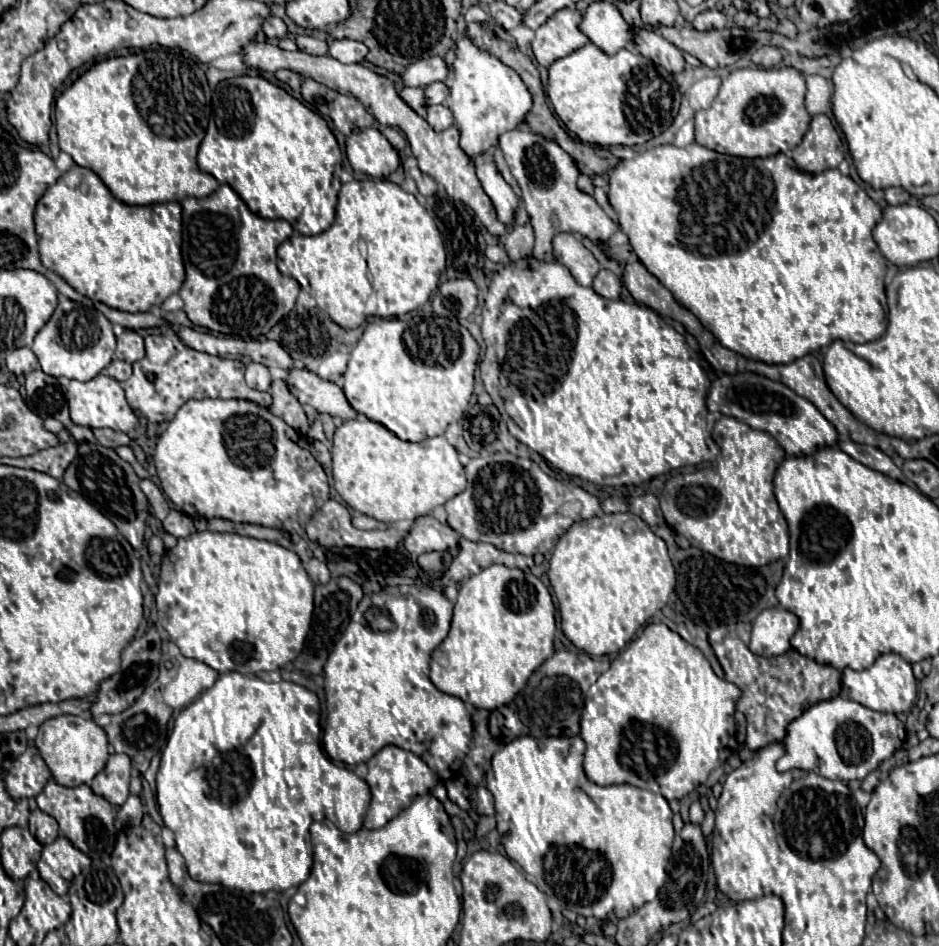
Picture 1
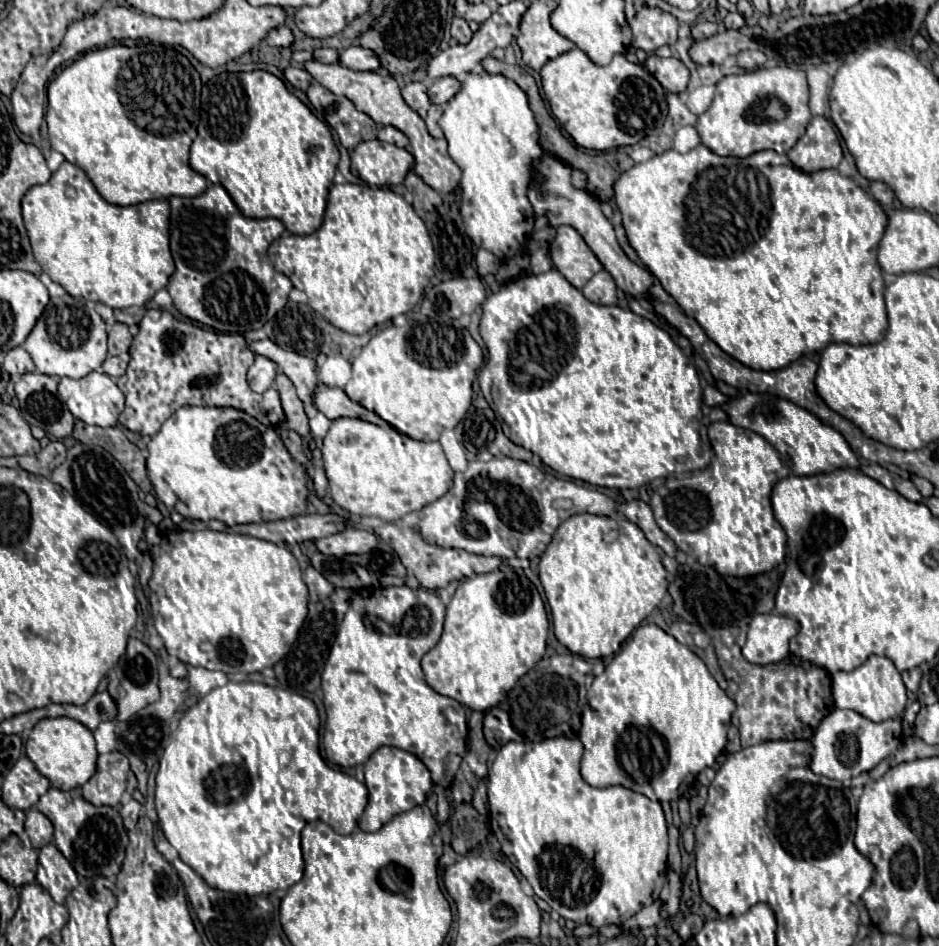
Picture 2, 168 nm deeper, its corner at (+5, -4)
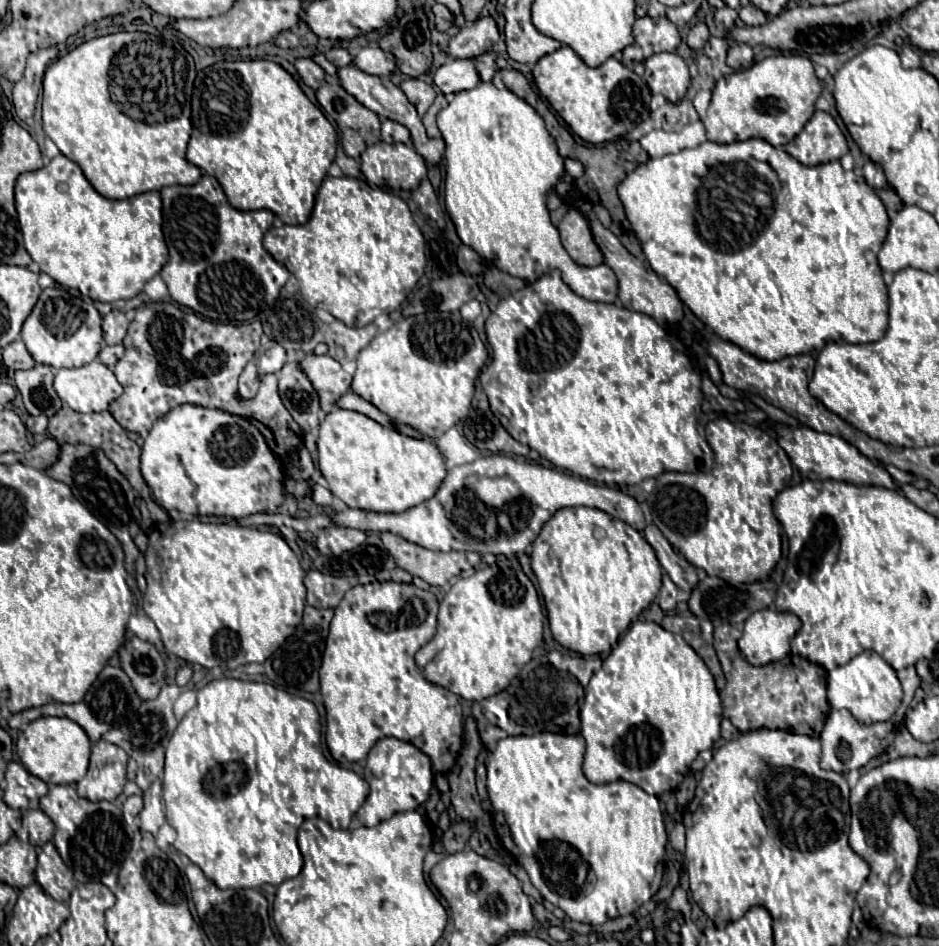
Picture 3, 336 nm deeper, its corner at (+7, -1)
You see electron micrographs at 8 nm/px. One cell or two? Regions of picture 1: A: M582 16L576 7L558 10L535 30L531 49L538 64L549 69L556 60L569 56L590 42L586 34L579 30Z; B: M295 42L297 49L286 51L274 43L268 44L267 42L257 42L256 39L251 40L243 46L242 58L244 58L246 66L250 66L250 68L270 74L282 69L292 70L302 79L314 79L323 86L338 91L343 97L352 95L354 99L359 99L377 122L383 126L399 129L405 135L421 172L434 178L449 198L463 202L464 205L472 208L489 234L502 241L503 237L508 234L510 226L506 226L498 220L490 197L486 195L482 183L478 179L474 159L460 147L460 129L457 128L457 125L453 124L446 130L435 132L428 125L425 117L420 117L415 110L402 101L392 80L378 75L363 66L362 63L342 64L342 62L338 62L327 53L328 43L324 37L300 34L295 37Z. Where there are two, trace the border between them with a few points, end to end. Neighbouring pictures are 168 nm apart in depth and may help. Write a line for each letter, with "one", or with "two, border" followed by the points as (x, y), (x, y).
A: one
B: two, border (297, 49), (299, 48), (307, 53), (317, 55), (327, 53)

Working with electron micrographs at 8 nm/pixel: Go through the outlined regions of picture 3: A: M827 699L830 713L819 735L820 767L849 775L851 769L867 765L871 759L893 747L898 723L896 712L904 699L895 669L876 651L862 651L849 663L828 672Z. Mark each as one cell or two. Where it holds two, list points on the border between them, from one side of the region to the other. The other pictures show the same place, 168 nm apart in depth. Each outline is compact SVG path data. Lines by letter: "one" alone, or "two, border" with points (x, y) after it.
A: two, border (831, 709), (846, 708), (857, 719), (865, 723), (894, 719)

